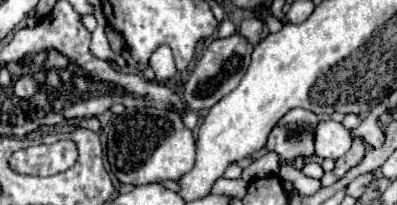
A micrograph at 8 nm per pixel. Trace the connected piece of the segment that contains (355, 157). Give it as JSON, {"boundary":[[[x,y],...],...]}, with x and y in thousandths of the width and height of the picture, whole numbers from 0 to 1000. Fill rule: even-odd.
{"boundary":[[[889,663],[884,722],[879,722],[859,771],[849,771],[844,829],[829,839],[829,849],[819,849],[819,859],[809,868],[809,907],[834,907],[834,898],[844,898],[854,868],[864,868],[864,849],[869,849],[879,820],[899,810],[899,800],[914,780],[914,761],[919,761],[919,683],[904,673],[904,663]]]}

